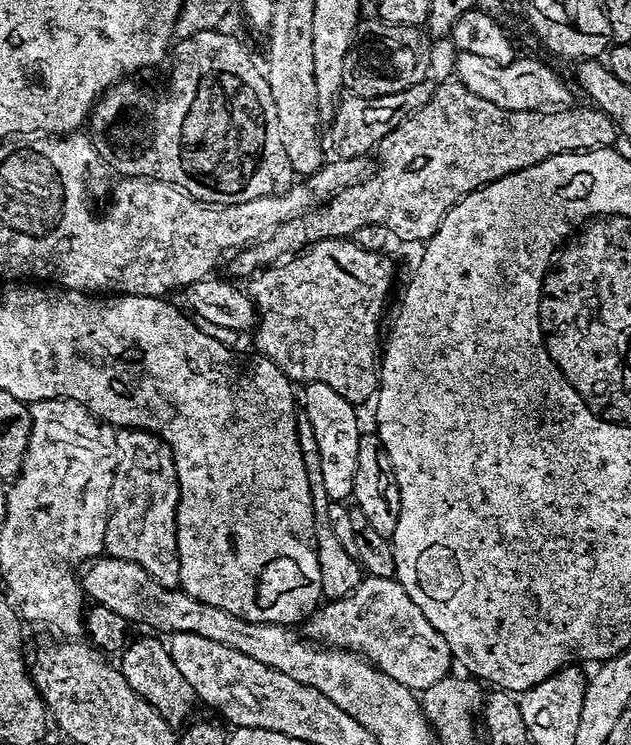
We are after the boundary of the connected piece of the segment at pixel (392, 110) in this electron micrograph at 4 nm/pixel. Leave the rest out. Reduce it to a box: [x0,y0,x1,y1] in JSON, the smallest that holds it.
[331,78,436,158]

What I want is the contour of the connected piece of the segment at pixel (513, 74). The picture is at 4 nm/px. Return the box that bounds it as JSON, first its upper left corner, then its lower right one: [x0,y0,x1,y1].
[456,52,573,112]

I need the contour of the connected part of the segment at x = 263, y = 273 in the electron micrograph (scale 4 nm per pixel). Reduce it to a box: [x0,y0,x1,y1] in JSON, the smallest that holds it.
[250,239,392,406]

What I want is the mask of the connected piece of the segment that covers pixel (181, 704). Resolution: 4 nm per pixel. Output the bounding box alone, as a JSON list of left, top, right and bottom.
[118,635,198,726]

